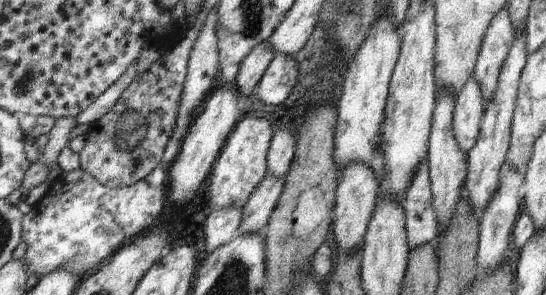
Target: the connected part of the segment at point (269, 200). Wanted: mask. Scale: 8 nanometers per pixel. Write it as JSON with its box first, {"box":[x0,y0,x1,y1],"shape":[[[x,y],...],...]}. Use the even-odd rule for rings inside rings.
{"box":[238,174,284,235],"shape":[[[267,174],[256,186],[256,190],[252,192],[242,209],[242,222],[238,228],[240,235],[263,232],[263,227],[271,219],[273,211],[277,209],[284,183],[284,177],[278,178],[278,176]]]}

